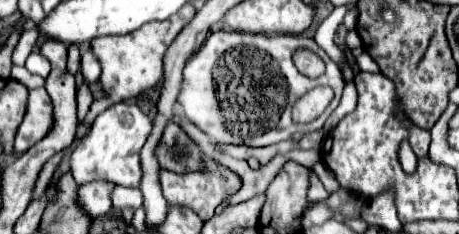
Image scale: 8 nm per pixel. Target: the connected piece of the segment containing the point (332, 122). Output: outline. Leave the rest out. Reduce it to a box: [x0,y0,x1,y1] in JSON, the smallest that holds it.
[324,81,356,133]

